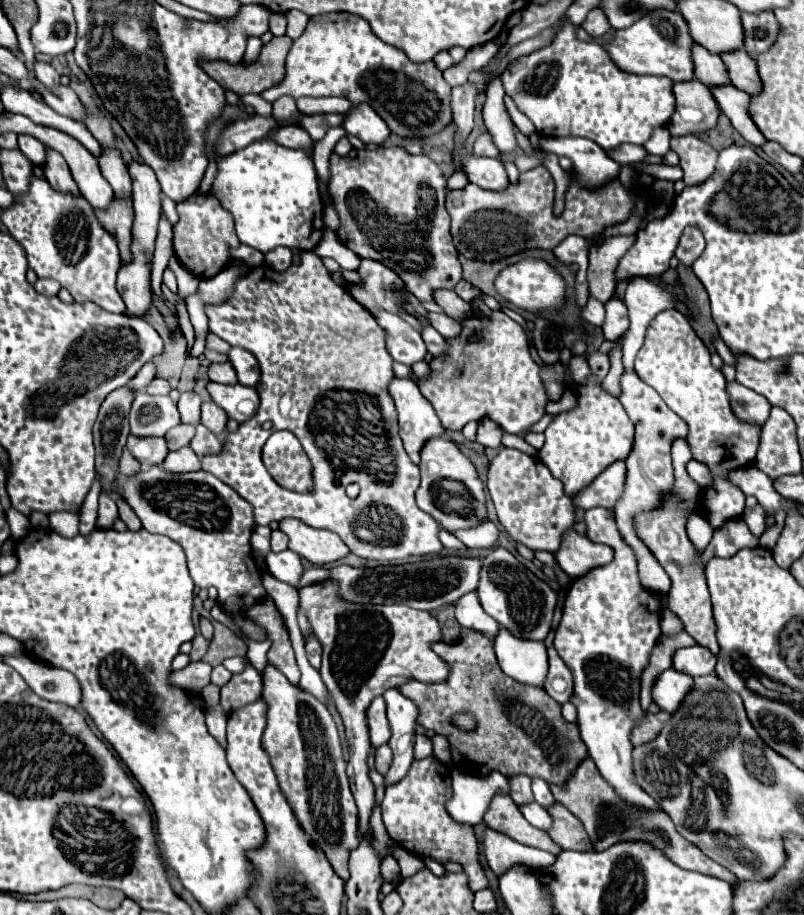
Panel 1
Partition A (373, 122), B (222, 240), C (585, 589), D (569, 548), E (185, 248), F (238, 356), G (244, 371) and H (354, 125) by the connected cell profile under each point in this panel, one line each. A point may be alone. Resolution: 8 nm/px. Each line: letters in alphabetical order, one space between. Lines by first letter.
A H
B E
C
D
F G

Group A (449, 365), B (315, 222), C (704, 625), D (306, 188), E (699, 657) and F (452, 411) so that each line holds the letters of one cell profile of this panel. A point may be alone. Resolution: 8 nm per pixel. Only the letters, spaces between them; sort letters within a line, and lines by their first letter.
A F
B D
C
E

